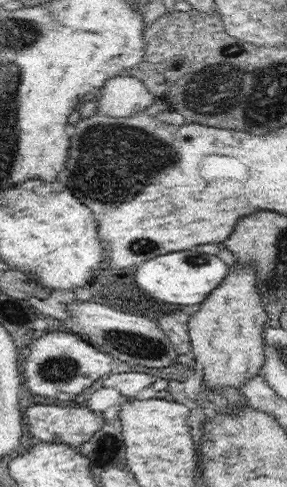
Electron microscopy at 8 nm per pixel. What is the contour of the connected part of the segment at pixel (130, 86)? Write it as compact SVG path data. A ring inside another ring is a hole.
M121 74L107 79L97 97L97 112L107 118L129 117L137 111L146 111L157 98L135 75Z

